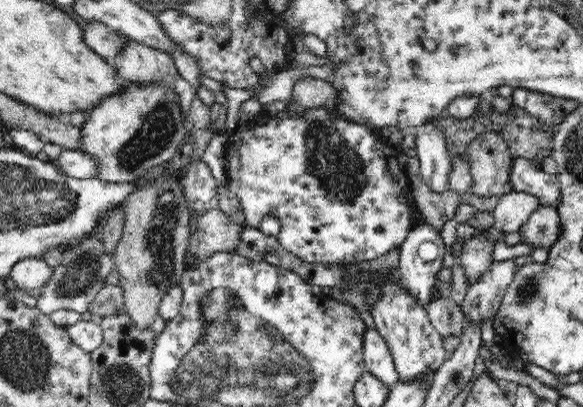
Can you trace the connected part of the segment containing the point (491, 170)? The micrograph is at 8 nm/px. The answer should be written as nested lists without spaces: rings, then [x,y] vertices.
[[[500,133],[478,136],[467,146],[474,184],[470,192],[476,196],[498,196],[509,191],[510,151]]]

